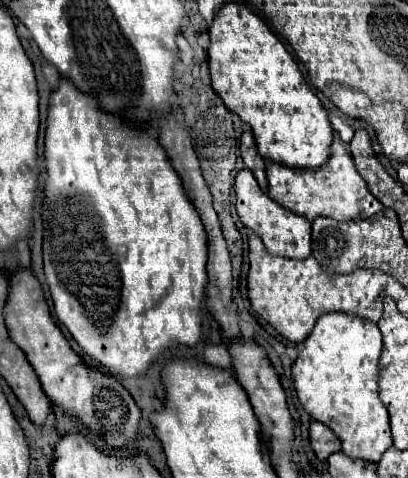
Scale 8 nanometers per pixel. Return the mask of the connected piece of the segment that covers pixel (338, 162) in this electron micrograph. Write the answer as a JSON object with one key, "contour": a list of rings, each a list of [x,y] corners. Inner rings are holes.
{"contour":[[[334,133],[334,141],[330,149],[332,153],[328,161],[316,169],[292,169],[268,161],[266,163],[268,195],[282,207],[290,209],[296,215],[304,215],[310,221],[314,221],[318,215],[332,217],[336,221],[348,221],[348,219],[360,219],[360,217],[370,217],[380,213],[382,203],[368,191],[366,181],[360,177],[360,173],[354,167],[348,145],[340,139],[338,133]]]}

